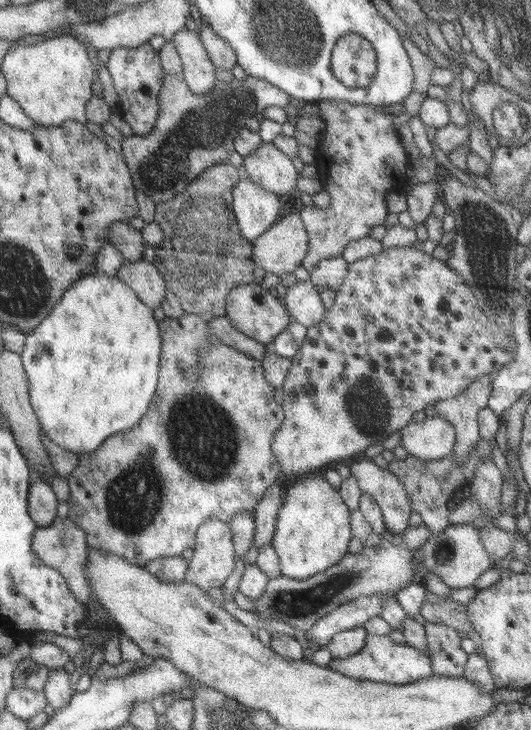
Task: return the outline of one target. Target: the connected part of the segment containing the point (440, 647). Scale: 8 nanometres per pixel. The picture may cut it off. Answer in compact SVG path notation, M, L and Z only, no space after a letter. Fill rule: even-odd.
M426 621L424 629L433 674L462 677L466 660L469 660L468 652L460 648L462 636L456 630L434 622Z

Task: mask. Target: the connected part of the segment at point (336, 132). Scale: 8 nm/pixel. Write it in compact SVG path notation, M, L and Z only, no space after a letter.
M327 100L317 102L322 119L326 123L324 134L319 137L316 149L316 161L318 178L322 190L330 195L330 206L325 209L304 206L300 210L300 216L304 221L306 232L309 233L309 252L303 262L304 268L310 273L317 265L326 258L336 258L342 256L345 248L353 240L370 237L370 232L374 226L384 224L388 210L384 196L402 180L404 184L409 180L404 176L406 168L406 152L400 144L398 132L394 128L393 113L382 111L379 107L369 104L354 104L341 100Z

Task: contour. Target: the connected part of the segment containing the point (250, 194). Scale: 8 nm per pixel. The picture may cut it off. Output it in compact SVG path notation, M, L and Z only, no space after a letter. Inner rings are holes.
M241 168L240 172L241 179L233 188L234 212L242 235L252 242L286 216L286 212L282 212L286 204L282 204L282 195L254 183L246 175L246 169Z

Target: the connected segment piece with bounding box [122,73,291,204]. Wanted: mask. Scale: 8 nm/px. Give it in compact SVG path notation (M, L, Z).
M165 73L158 92L160 110L154 128L146 135L133 134L132 138L126 137L127 142L122 141L122 151L127 158L127 165L132 172L134 184L138 190L150 196L154 204L172 199L174 195L184 191L206 168L228 162L228 156L235 152L234 138L238 136L238 130L245 126L246 118L262 112L267 106L284 108L290 103L290 98L280 88L250 76L246 80L233 78L232 82L217 81L209 92L197 96L191 92L183 78L179 78L176 74Z

